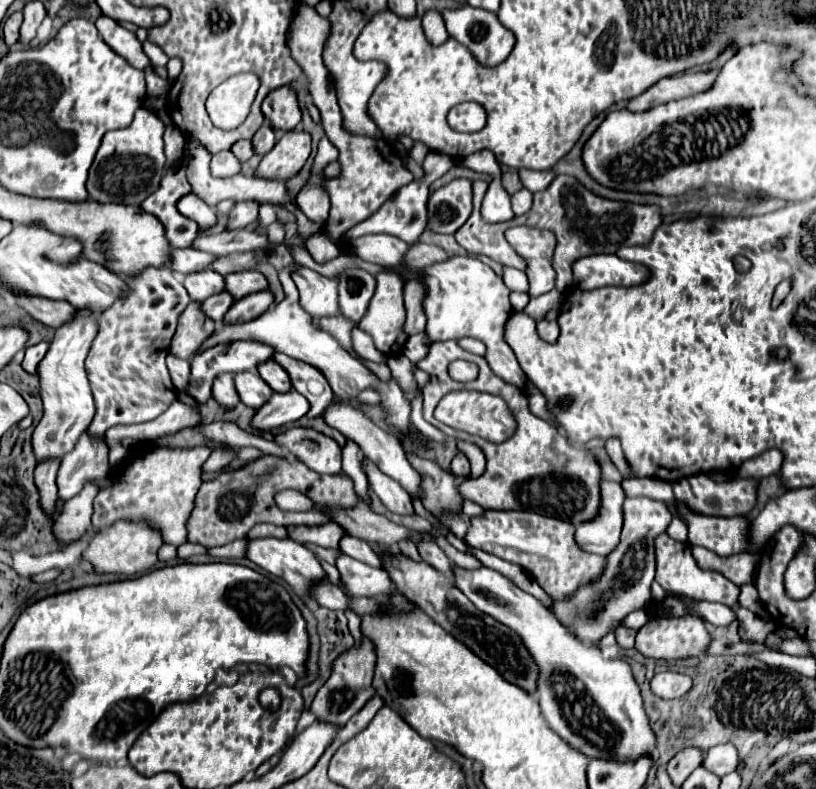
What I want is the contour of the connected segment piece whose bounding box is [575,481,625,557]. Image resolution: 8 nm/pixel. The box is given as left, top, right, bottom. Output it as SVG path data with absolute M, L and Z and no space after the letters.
M601 481L601 505L597 515L579 523L575 531L581 549L607 557L609 551L617 547L623 525L623 501L625 493L619 483Z

